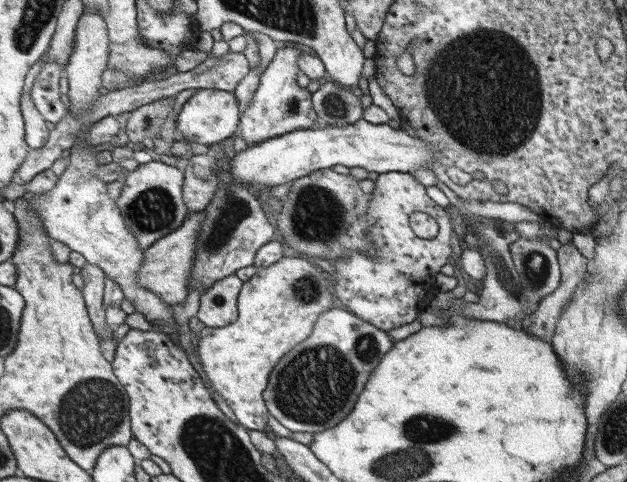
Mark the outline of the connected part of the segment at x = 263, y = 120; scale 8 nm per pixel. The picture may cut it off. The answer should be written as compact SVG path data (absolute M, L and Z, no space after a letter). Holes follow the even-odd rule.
M296 47L277 49L274 60L265 67L259 79L259 86L254 92L250 105L243 111L240 137L250 145L289 134L292 130L315 127L319 122L310 91L298 86L296 78L300 71L298 58L303 52ZM290 71L290 73L288 73Z

